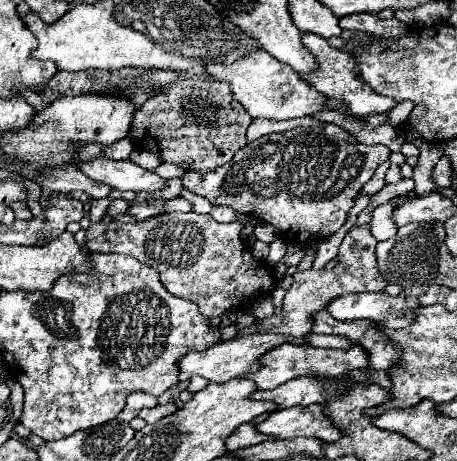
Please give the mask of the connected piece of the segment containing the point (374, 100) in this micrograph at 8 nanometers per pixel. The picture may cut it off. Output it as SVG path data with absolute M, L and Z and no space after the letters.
M302 34L302 42L316 56L316 60L320 64L320 68L316 72L306 74L302 78L306 82L310 82L326 98L334 98L334 100L342 102L346 106L346 112L350 112L350 116L366 118L366 116L372 116L372 114L386 114L386 112L390 112L398 104L396 100L390 100L386 96L376 94L362 78L358 78L358 62L354 60L354 56L350 52L336 50L324 38L314 36L314 34Z

